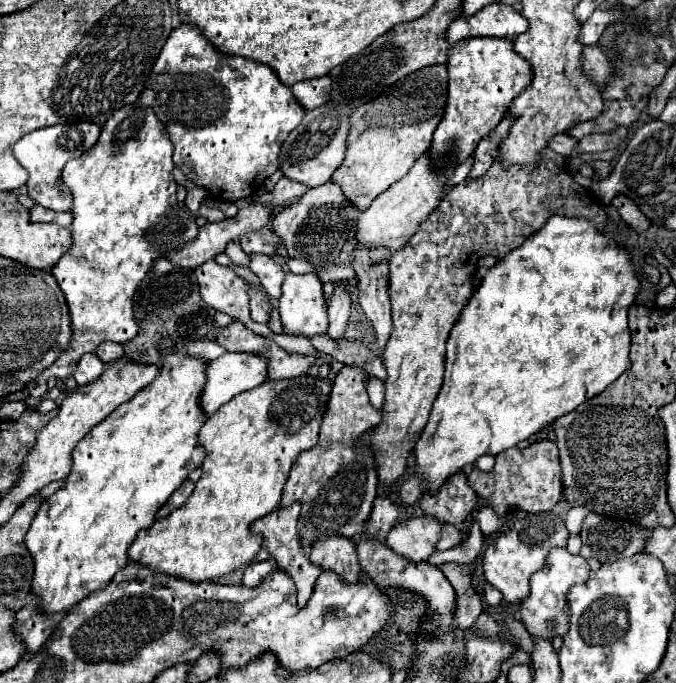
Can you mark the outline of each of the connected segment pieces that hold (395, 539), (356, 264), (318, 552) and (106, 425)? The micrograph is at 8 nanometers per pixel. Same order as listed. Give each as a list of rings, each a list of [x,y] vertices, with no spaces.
[[[431,515],[411,517],[403,523],[397,523],[385,541],[389,547],[393,547],[393,551],[419,563],[425,561],[431,551],[435,551],[443,525],[443,521]]]
[[[355,247],[351,251],[351,265],[355,269],[355,277],[359,279],[359,303],[367,315],[367,319],[373,325],[379,349],[385,347],[385,343],[389,341],[393,323],[391,323],[391,303],[389,303],[389,257],[391,253],[383,247],[379,249],[365,249],[365,247]]]
[[[327,537],[311,545],[311,561],[321,569],[333,569],[347,581],[355,581],[361,575],[361,565],[357,559],[357,549],[353,539],[347,537]]]
[[[169,353],[163,357],[159,375],[155,377],[155,381],[151,385],[147,385],[145,389],[141,389],[133,399],[125,401],[123,405],[119,405],[115,409],[115,413],[111,413],[105,421],[101,421],[101,425],[95,425],[89,435],[85,435],[85,441],[81,441],[81,445],[77,445],[77,453],[73,453],[75,461],[77,461],[77,469],[73,469],[73,473],[67,477],[67,485],[59,491],[55,491],[49,501],[39,509],[39,513],[35,515],[29,533],[25,535],[25,545],[31,553],[31,557],[35,559],[35,575],[33,575],[33,591],[39,597],[39,609],[45,613],[59,613],[59,611],[69,611],[77,601],[83,601],[89,593],[103,589],[111,579],[113,573],[117,573],[121,567],[125,567],[127,563],[127,549],[131,547],[131,543],[135,541],[137,533],[141,529],[147,529],[153,525],[155,521],[155,513],[159,511],[159,507],[165,505],[165,501],[171,497],[173,491],[177,491],[181,487],[181,483],[189,477],[191,471],[195,471],[197,467],[201,467],[203,459],[205,459],[205,449],[201,449],[199,445],[199,431],[207,421],[207,415],[201,411],[201,391],[205,387],[205,371],[207,371],[207,361],[201,357],[191,357],[191,355],[183,355],[183,353]]]

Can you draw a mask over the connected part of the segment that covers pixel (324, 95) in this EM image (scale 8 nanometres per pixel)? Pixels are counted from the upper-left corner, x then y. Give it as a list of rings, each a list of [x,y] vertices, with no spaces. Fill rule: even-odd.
[[[325,75],[325,77],[317,77],[317,79],[307,79],[307,81],[299,81],[295,83],[291,89],[293,89],[293,95],[297,97],[297,101],[307,109],[317,109],[319,105],[327,103],[329,101],[329,95],[331,95],[331,77]]]

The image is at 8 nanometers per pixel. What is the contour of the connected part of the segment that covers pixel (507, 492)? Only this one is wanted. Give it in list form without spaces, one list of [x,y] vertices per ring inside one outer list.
[[[539,439],[527,449],[507,449],[499,453],[497,463],[491,471],[473,469],[469,475],[469,487],[481,499],[481,505],[489,505],[497,515],[505,515],[511,509],[523,509],[527,513],[543,513],[551,511],[563,491],[561,481],[561,463],[559,463],[559,449],[551,439]]]

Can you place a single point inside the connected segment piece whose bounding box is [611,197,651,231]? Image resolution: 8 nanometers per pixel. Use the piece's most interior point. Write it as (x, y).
(629, 213)

